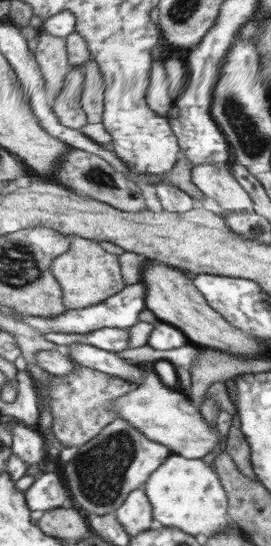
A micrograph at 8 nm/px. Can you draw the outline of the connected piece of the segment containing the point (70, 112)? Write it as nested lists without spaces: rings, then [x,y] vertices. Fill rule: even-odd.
[[[71,67],[67,72],[65,85],[57,92],[51,100],[51,109],[57,117],[57,121],[63,127],[69,129],[80,129],[87,123],[86,115],[80,107],[79,96],[83,88],[83,69],[81,67]]]

